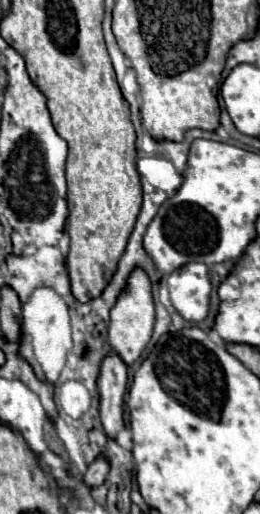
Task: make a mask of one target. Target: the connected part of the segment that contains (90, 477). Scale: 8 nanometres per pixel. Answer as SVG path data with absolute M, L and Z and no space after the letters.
M100 455L94 463L88 465L88 471L84 473L84 483L92 489L96 485L102 485L106 475L108 475L108 461L106 461L106 457Z

